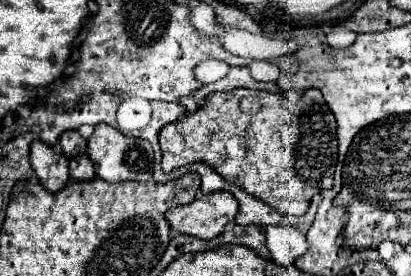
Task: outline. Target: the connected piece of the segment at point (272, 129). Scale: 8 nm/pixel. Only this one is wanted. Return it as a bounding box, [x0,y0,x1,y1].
[160,89,338,217]

